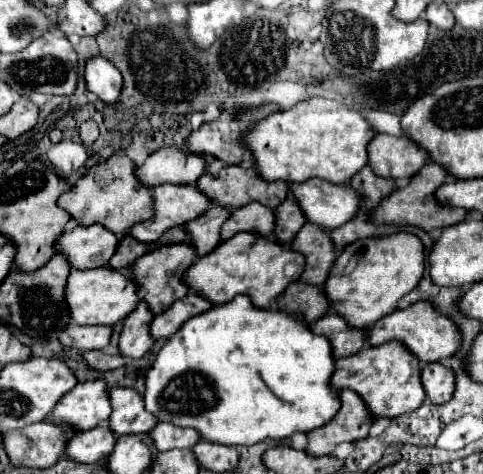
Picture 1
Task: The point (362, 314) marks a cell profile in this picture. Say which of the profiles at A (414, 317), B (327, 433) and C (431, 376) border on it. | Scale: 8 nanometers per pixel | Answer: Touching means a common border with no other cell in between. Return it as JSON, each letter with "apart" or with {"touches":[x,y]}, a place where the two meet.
{"A":{"touches":[381,318]},"B":"apart","C":"apart"}

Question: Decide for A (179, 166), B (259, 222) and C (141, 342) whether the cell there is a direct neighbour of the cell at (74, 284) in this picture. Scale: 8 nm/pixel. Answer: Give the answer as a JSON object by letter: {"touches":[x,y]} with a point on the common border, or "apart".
{"A":"apart","B":"apart","C":{"touches":[131,311]}}

